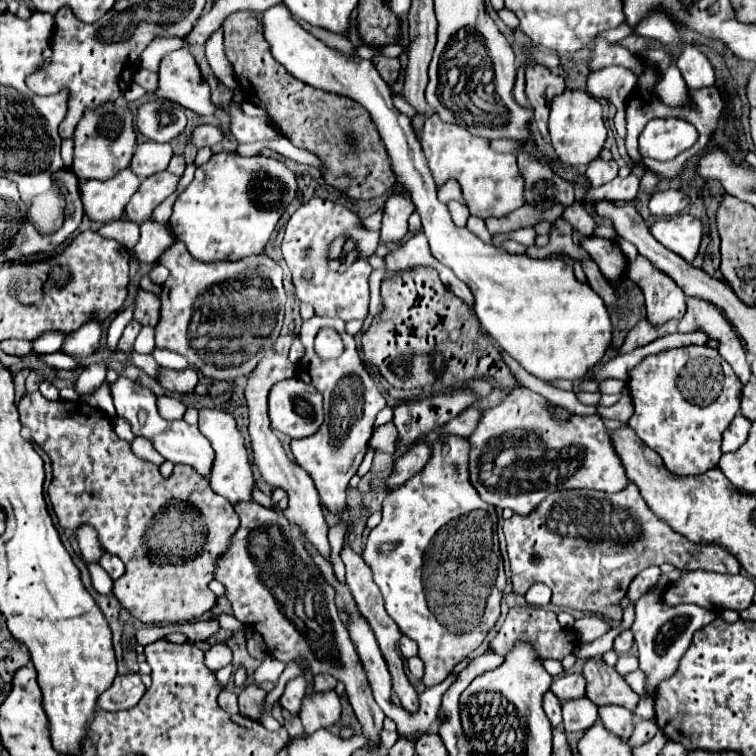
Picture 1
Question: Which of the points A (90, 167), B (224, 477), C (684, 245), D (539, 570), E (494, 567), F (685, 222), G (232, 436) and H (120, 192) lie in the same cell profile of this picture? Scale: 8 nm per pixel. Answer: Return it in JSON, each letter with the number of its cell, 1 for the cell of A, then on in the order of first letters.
{"A":1,"B":2,"C":3,"D":4,"E":5,"F":3,"G":2,"H":6}

